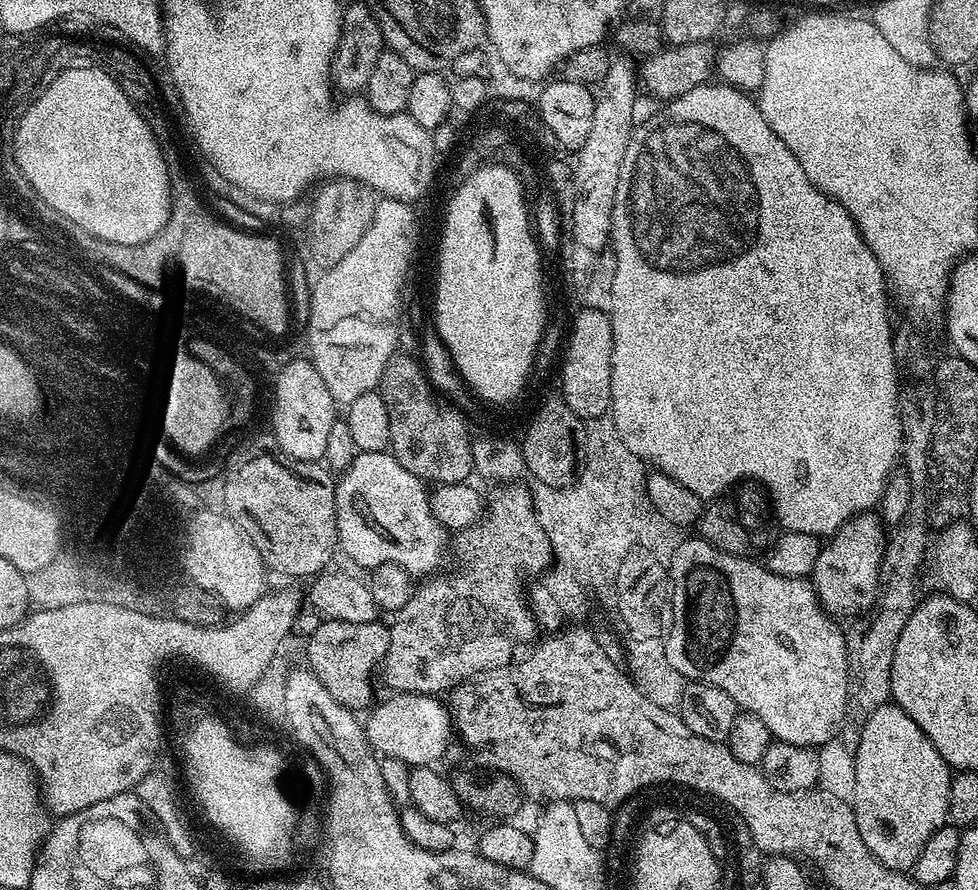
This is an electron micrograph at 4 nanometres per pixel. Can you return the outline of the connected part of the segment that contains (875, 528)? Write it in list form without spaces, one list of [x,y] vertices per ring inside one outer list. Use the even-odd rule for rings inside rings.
[[[875,511],[859,512],[823,541],[810,583],[829,616],[855,618],[867,612],[875,602],[876,590],[880,587],[880,563],[884,561],[886,547],[884,531],[885,525]]]

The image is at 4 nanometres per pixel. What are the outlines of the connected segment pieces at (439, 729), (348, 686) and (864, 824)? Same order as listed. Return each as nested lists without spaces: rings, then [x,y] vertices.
[[[398,692],[389,697],[380,705],[377,703],[367,713],[368,720],[363,721],[364,732],[368,735],[368,744],[373,753],[412,768],[439,765],[439,760],[448,752],[448,743],[454,740],[449,705],[445,701],[443,704],[440,701],[443,699],[436,696],[423,696],[417,692]]]
[[[324,618],[321,619],[318,630],[307,637],[307,667],[316,675],[318,682],[330,690],[330,698],[334,698],[343,708],[361,710],[360,708],[367,709],[373,703],[372,671],[375,668],[377,671],[383,665],[386,646],[390,646],[389,625],[380,623],[376,620],[342,622]]]
[[[894,702],[878,706],[866,718],[854,755],[856,796],[851,806],[856,812],[858,834],[882,866],[907,873],[918,862],[930,834],[949,823],[953,769],[934,750],[934,742],[926,738],[922,726]]]

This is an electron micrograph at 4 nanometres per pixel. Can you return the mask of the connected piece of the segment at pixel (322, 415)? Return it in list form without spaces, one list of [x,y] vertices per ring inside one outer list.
[[[308,359],[292,360],[281,367],[274,376],[276,382],[276,401],[272,404],[272,429],[276,445],[295,460],[324,460],[326,441],[330,426],[338,419],[336,399],[326,390],[322,374]]]

